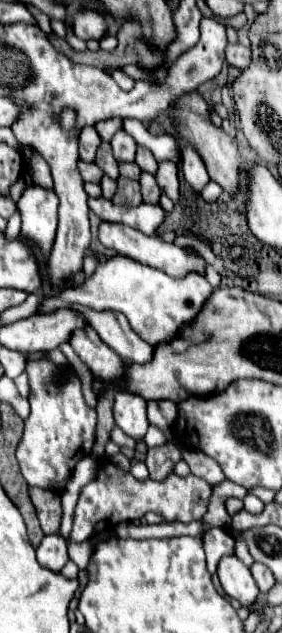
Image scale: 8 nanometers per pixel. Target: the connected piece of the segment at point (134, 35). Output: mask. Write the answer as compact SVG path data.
M133 20L126 22L118 32L118 46L113 52L105 52L105 50L75 50L69 46L69 42L65 38L59 38L55 32L47 34L47 40L67 58L75 60L77 64L83 66L95 66L101 70L107 68L121 68L123 64L143 64L143 66L153 66L157 64L159 52L153 50L151 46L147 46L141 40L141 26Z

